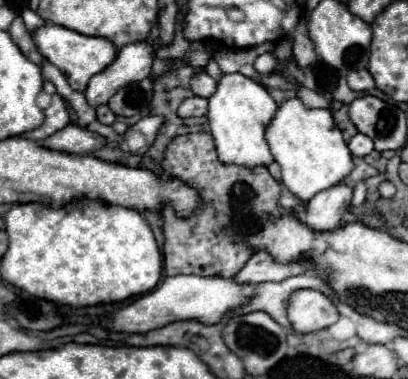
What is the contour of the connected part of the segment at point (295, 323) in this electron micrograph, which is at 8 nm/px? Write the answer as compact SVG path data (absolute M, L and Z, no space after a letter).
M298 290L290 296L288 320L296 332L316 332L328 328L338 318L334 302L318 290Z

